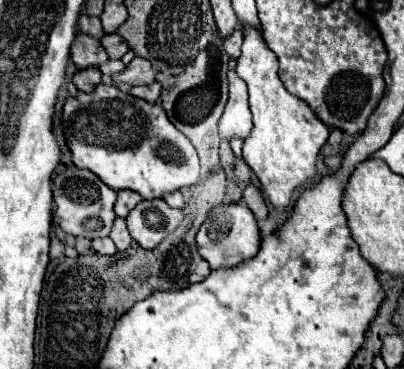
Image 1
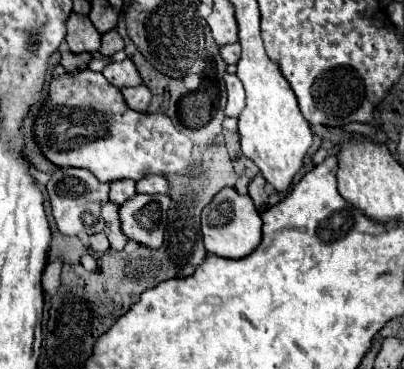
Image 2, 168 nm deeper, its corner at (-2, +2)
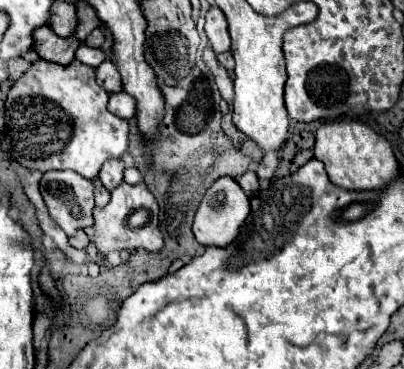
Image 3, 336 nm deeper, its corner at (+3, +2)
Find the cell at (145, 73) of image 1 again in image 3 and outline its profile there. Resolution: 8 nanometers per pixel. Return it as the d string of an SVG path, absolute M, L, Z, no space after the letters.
M104 60L104 62L96 68L96 80L98 80L98 84L100 84L108 94L114 94L114 92L120 92L120 90L122 90L122 80L120 80L118 68L116 68L110 60Z

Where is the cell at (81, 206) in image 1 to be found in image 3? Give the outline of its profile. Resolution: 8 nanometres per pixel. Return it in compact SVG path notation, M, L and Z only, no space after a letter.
M64 170L64 172L46 172L40 180L40 192L44 196L44 202L48 206L48 212L52 216L52 220L68 234L74 236L76 230L86 230L92 226L92 208L94 208L94 184L92 180L82 178L80 174L72 172L72 170Z

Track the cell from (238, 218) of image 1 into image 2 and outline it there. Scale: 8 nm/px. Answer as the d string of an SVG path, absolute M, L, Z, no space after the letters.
M223 188L201 212L201 234L209 254L241 260L247 258L261 242L261 216L249 196L237 194L235 188Z

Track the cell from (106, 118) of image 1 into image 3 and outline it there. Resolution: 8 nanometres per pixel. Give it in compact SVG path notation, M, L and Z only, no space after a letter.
M36 60L30 68L12 84L6 98L6 126L4 126L4 142L12 154L12 158L24 168L32 168L38 172L48 170L74 170L84 178L96 178L100 166L106 160L122 158L128 148L128 122L108 114L108 92L96 84L94 68L72 60L68 66L60 66L48 60Z

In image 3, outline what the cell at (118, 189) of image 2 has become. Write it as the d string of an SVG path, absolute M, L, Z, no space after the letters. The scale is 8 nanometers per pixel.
M108 160L108 162L104 162L104 168L100 168L98 178L102 180L102 184L108 190L114 190L116 186L122 184L122 170L124 170L122 160Z

